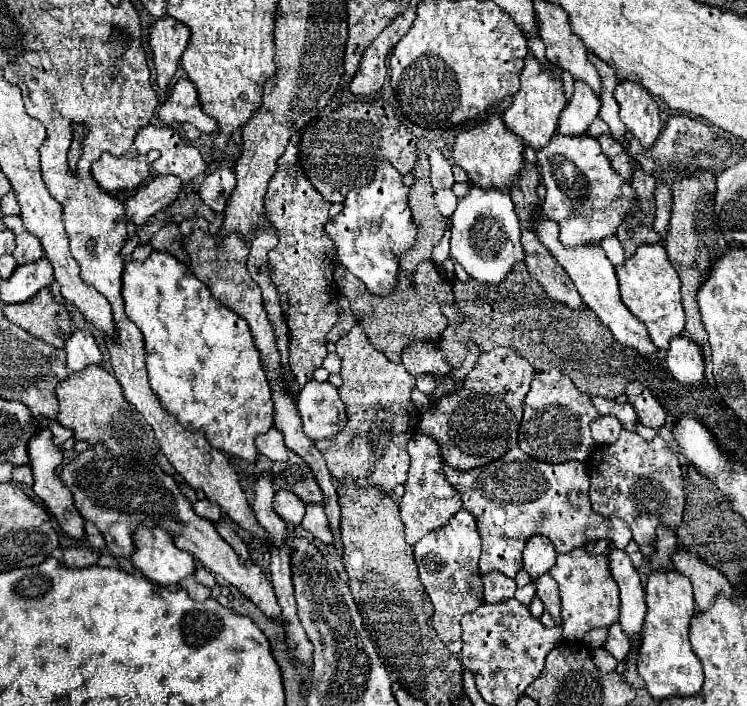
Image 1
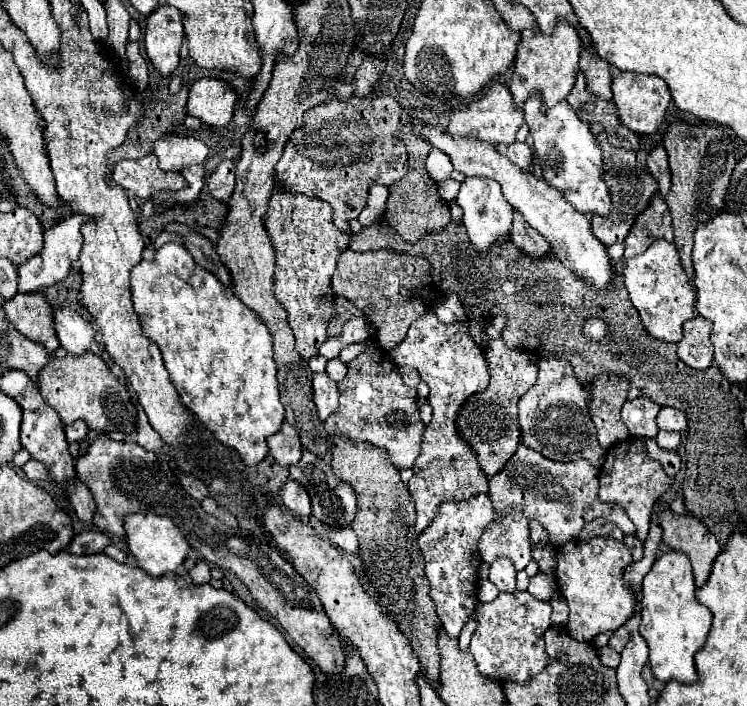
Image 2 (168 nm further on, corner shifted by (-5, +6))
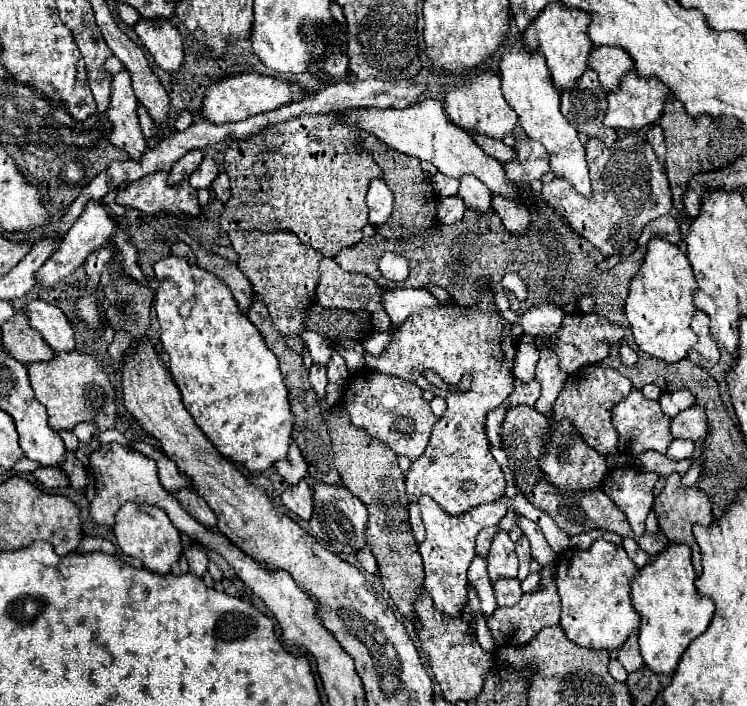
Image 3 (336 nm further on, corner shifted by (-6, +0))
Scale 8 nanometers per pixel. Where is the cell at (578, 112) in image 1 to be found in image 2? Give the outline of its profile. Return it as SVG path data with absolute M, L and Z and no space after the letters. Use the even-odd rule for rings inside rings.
M582 51L580 53L580 71L586 75L586 89L594 93L596 97L602 99L612 99L610 83L612 83L612 73L608 61L602 61L596 53Z

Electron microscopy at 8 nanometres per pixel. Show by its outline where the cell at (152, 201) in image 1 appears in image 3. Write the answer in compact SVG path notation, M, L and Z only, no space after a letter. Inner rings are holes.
M203 159L201 161L201 167L189 177L189 181L191 181L191 185L195 187L195 189L203 189L203 187L209 187L211 185L211 181L217 177L217 165L215 165L215 161L213 159Z

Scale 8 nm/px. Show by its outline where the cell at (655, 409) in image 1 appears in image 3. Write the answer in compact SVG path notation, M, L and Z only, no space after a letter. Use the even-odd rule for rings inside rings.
M695 405L675 415L671 421L671 433L675 439L689 439L689 441L699 441L707 437L709 423L707 423L703 407Z

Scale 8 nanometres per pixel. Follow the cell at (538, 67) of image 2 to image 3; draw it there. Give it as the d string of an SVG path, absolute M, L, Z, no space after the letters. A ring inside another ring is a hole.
M557 1L547 5L537 15L537 19L533 19L533 23L525 29L527 45L531 49L539 49L545 55L553 83L559 91L565 91L565 87L573 87L579 75L583 75L583 71L587 69L587 59L593 49L593 41L587 35L589 23L591 23L591 15L587 15L581 9L565 7L561 5L561 1Z

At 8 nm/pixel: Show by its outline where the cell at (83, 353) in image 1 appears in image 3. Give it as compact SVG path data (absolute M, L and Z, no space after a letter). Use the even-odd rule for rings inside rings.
M35 299L25 305L23 313L29 319L29 327L39 331L43 335L43 339L51 345L53 351L61 353L61 351L75 349L73 329L59 307L45 303L41 299Z

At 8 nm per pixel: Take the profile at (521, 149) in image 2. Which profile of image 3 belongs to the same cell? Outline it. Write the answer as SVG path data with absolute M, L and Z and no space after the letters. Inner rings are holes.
M467 131L471 133L471 137L475 139L475 143L479 143L479 147L483 147L483 151L487 151L487 155L491 155L497 161L511 161L515 157L515 151L511 151L511 147L507 147L503 141L499 139L491 139L487 135L481 135L475 131Z

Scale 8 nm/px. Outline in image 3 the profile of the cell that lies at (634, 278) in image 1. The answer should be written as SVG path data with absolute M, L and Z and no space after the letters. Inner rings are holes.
M655 237L647 245L647 255L639 275L631 281L629 297L625 303L625 315L631 323L635 343L647 355L665 363L677 363L687 357L687 351L697 343L697 335L691 329L695 313L693 305L695 279L691 263L681 247Z

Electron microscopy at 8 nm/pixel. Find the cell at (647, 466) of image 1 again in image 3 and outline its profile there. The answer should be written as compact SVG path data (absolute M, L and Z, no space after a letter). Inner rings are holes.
M609 469L601 483L601 491L627 515L635 535L645 533L645 517L653 507L653 485L659 477L641 469Z

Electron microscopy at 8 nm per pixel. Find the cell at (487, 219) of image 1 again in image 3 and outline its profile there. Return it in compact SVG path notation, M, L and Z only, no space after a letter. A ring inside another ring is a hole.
M463 175L459 179L459 197L465 201L469 209L475 209L479 213L491 211L491 191L485 183L475 179L473 175Z

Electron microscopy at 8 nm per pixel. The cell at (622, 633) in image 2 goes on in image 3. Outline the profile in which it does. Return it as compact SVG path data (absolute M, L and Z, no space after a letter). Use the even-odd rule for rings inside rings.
M633 631L633 633L629 635L629 639L625 641L625 645L619 649L617 661L619 661L629 673L643 669L643 659L641 659L641 653L639 653L639 643L637 643L637 631Z

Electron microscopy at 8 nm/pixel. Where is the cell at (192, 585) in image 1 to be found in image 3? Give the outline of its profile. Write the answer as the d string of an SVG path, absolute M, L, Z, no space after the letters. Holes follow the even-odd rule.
M191 545L191 547L185 549L183 553L185 553L187 561L189 561L189 569L191 569L191 573L195 573L197 577L203 577L203 573L207 571L207 561L209 561L207 555L205 555L205 551L199 549L197 545Z

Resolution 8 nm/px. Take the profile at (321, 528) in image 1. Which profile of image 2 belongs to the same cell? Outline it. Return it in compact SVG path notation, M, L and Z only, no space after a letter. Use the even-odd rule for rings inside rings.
M328 527L328 537L334 545L338 545L342 551L348 551L348 553L358 553L358 537L356 533L350 529L350 527L342 527L342 529L336 529L336 527Z

